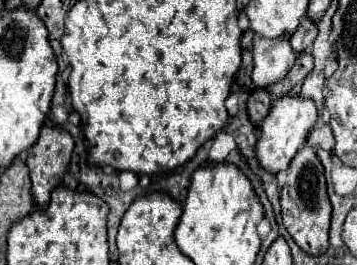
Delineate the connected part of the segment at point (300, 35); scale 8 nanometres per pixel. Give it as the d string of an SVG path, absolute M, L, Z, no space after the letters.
M305 16L305 20L301 22L301 26L295 30L295 34L291 36L291 46L295 52L307 50L311 48L311 42L317 38L317 26L311 18Z

